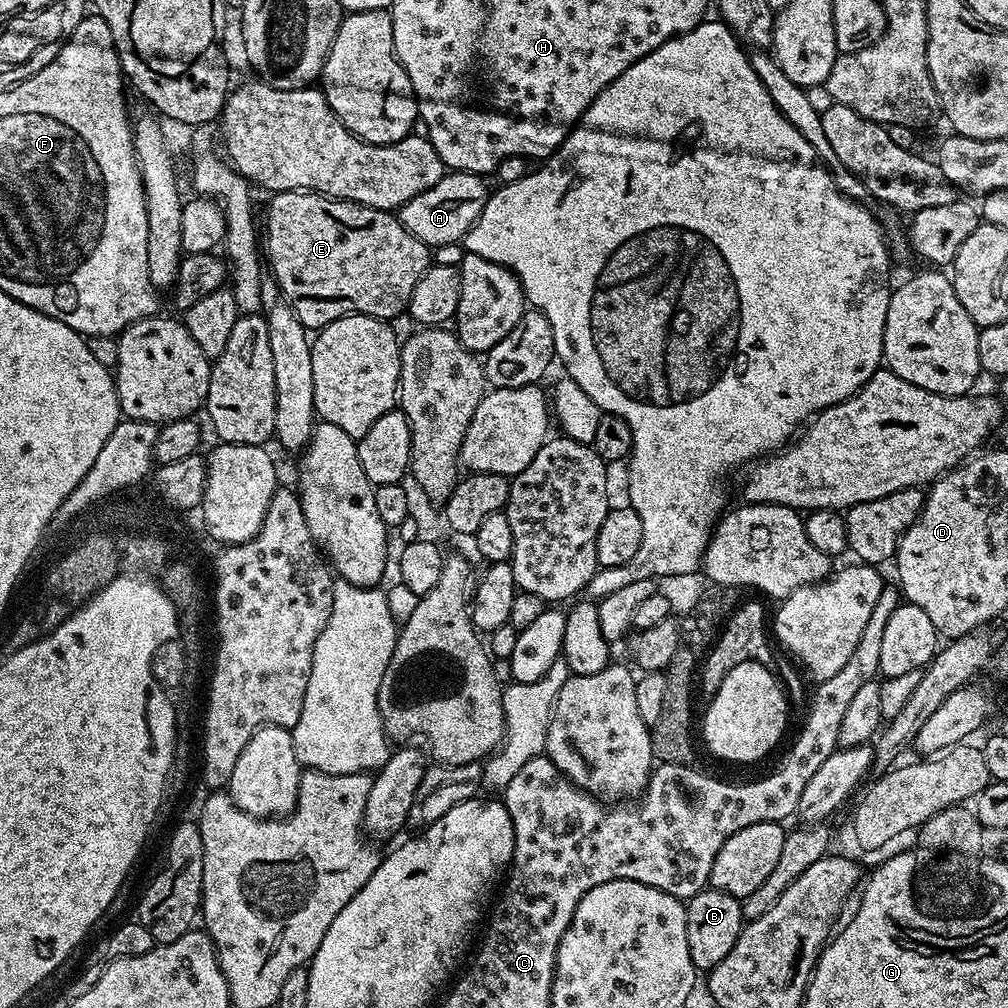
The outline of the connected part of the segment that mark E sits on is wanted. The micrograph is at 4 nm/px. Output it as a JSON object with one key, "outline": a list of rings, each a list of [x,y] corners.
{"outline":[[[278,192],[271,197],[268,204],[268,217],[262,220],[262,236],[264,232],[264,252],[268,255],[268,264],[271,276],[278,282],[282,294],[288,300],[288,305],[294,310],[298,322],[309,330],[319,330],[330,322],[343,316],[373,316],[379,320],[395,321],[399,312],[403,313],[410,302],[410,294],[414,294],[414,286],[418,286],[418,278],[430,267],[430,249],[406,226],[402,226],[399,215],[384,212],[380,208],[371,208],[365,204],[356,204],[352,200],[337,200],[318,192]]]}

